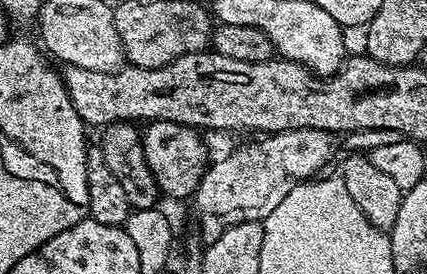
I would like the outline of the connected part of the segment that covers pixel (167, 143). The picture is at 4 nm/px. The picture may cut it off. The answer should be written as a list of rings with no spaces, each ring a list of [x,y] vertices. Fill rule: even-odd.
[[[152,120],[142,129],[141,143],[145,162],[164,197],[172,196],[175,200],[194,197],[209,167],[207,144],[199,136],[202,136],[200,129],[168,120]]]

